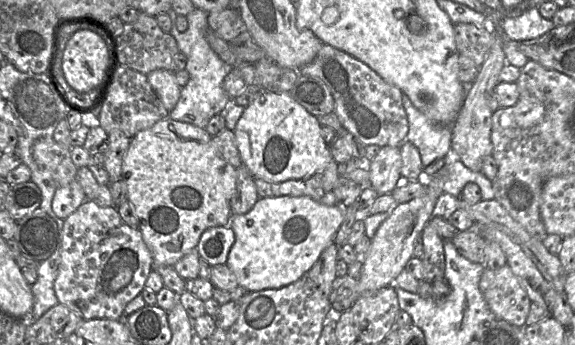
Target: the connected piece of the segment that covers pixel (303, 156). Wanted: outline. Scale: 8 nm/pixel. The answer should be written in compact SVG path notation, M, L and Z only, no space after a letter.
M265 90L245 107L234 129L242 164L255 177L281 183L302 179L334 161L321 135L318 118L288 92Z

